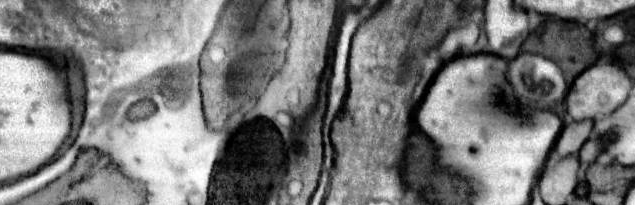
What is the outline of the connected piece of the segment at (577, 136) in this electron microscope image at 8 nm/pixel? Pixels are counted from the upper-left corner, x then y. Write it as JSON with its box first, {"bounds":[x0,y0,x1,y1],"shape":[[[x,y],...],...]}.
{"bounds":[554,120,594,156],"shape":[[[582,120],[582,122],[568,124],[562,130],[562,134],[560,134],[554,150],[558,150],[564,156],[566,154],[578,154],[580,148],[582,148],[582,144],[590,138],[592,130],[594,130],[594,120]]]}

